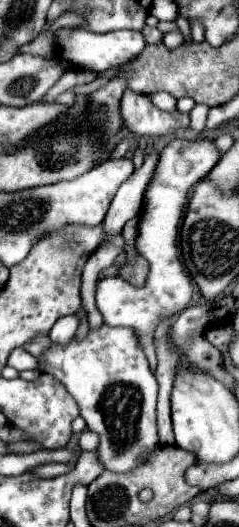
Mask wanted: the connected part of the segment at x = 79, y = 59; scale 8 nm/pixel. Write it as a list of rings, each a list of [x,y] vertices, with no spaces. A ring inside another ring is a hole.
[[[57,30],[55,32],[57,42],[63,46],[67,60],[77,66],[77,68],[89,68],[89,70],[97,70],[97,72],[107,72],[111,68],[119,68],[135,58],[139,58],[143,54],[143,48],[147,46],[145,38],[141,32],[137,30],[115,30],[115,32],[107,32],[107,34],[93,34],[93,32],[85,32],[85,30]]]

